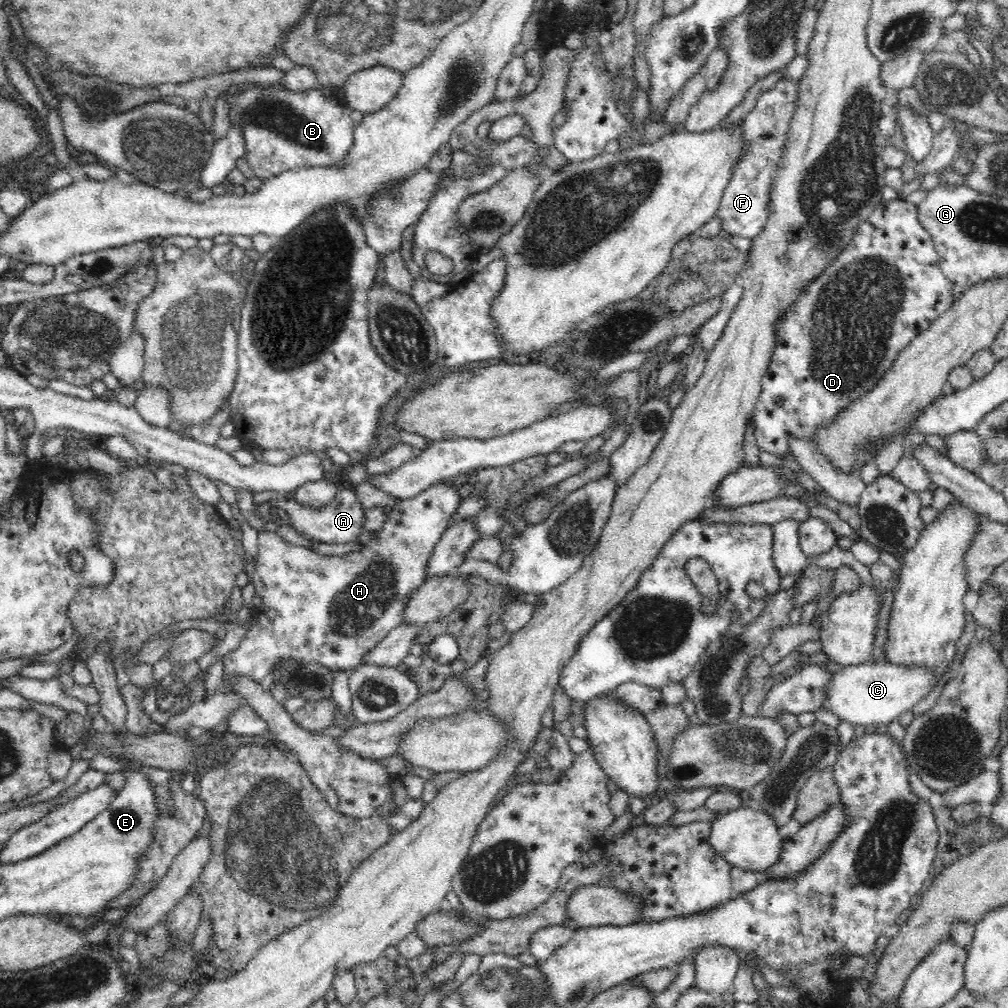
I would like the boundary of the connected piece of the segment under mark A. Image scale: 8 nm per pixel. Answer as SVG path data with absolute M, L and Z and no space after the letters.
M340 488L335 500L322 509L314 509L307 505L300 505L291 497L277 498L264 505L261 510L267 514L268 509L282 509L290 515L292 527L304 538L312 542L332 544L345 544L355 542L365 532L365 509L362 508L356 492L351 488Z

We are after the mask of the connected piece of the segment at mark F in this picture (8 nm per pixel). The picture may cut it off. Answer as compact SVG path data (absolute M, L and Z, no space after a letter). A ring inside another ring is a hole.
M796 78L782 79L770 90L763 92L752 111L741 122L742 138L748 144L748 150L731 172L732 178L722 193L717 212L722 219L722 231L727 236L756 238L768 222L770 192L780 172L785 145L789 142L790 122L796 112L796 100L800 94L799 82Z

